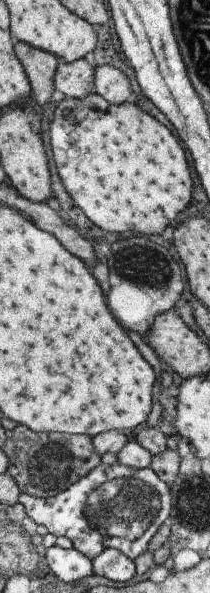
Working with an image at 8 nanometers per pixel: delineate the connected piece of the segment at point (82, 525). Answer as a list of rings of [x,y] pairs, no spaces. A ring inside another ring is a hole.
[[[99,462],[86,476],[80,477],[67,489],[53,494],[53,497],[42,498],[20,493],[17,502],[23,505],[25,515],[32,519],[33,523],[43,525],[51,535],[70,539],[72,548],[88,560],[97,557],[105,548],[115,548],[125,557],[134,560],[146,550],[147,542],[155,535],[157,527],[169,517],[172,497],[168,486],[149,467],[139,469],[121,465],[119,462],[111,465]]]

